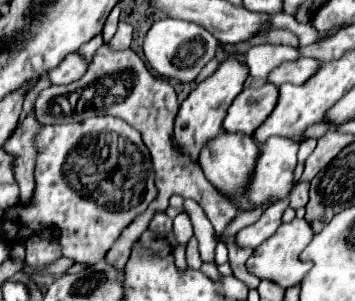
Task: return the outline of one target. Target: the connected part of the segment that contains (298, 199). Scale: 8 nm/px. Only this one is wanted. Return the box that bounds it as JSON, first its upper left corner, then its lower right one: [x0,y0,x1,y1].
[290,181,310,209]

